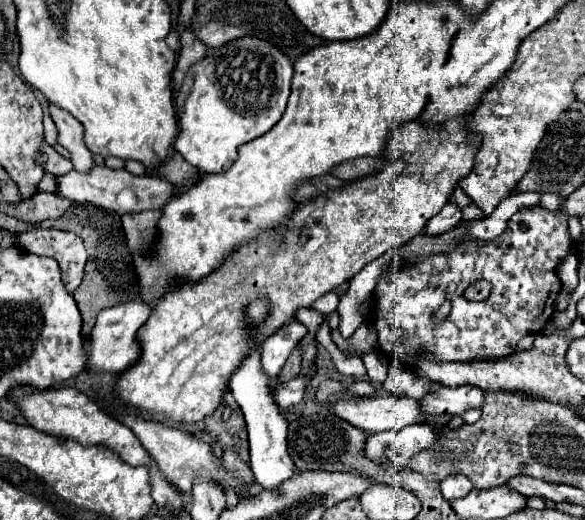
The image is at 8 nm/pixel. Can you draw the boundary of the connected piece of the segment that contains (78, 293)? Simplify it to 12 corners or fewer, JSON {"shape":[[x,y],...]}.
{"shape":[[74,203],[40,227],[84,239],[74,299],[84,337],[100,309],[138,299],[118,213]]}

